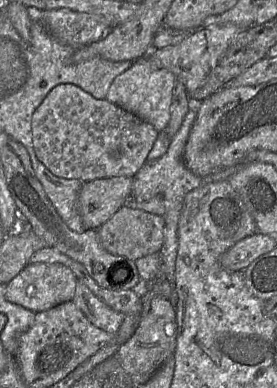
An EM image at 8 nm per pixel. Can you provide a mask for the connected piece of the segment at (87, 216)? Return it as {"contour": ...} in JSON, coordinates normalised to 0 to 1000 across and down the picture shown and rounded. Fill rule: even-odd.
{"contour":[[[426,454],[300,472],[282,523],[310,593],[350,593],[473,505],[480,456]]]}

